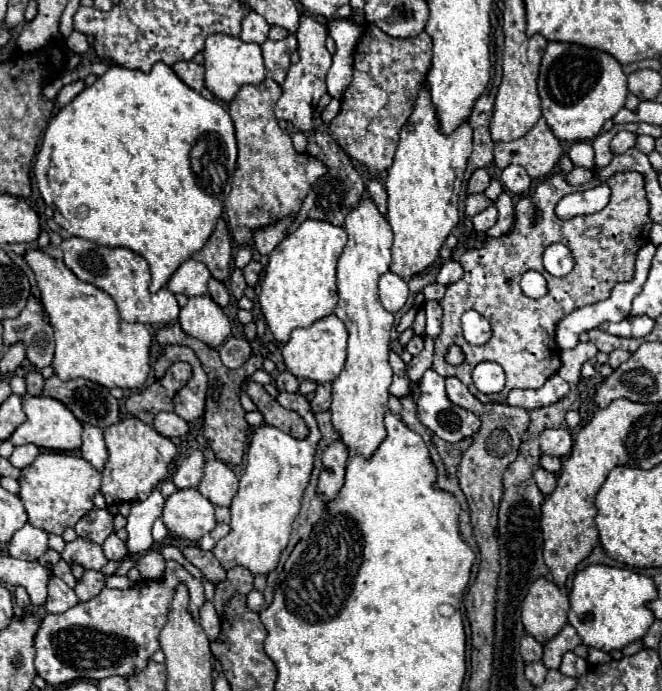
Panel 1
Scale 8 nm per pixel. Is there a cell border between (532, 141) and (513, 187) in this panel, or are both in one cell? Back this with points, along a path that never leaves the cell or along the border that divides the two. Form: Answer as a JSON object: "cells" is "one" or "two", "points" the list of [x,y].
{"cells":"two","points":[[498,171],[506,169],[508,165],[518,164],[522,165],[522,167],[526,169],[528,175],[530,175],[532,179]]}

